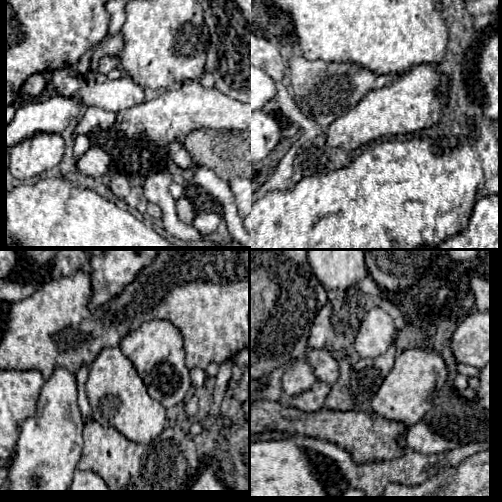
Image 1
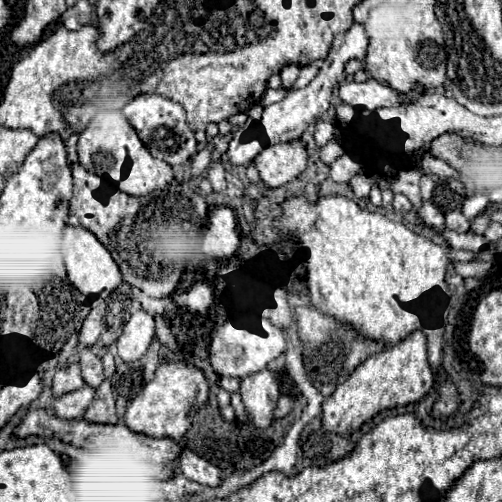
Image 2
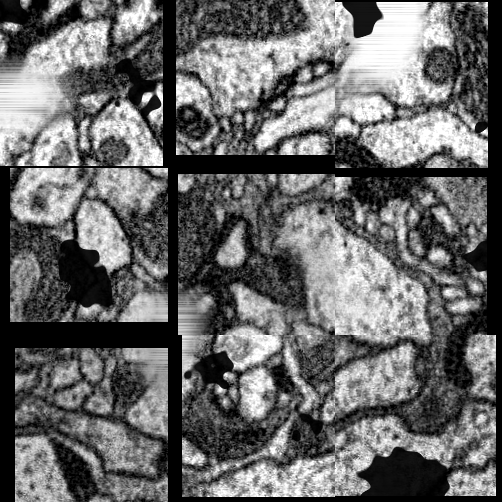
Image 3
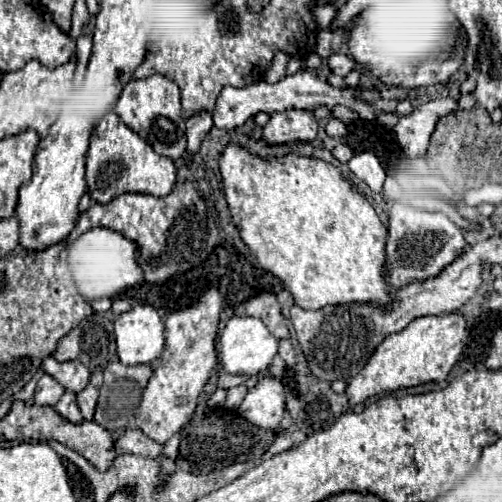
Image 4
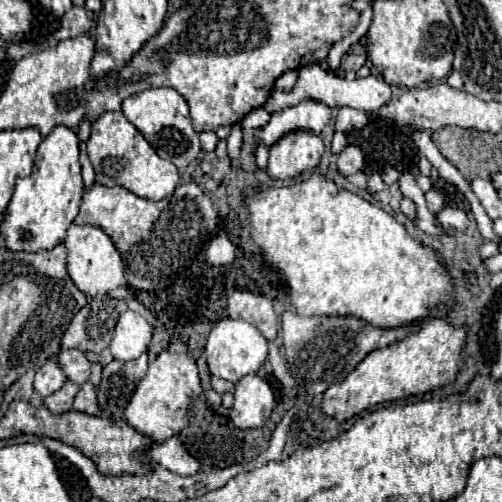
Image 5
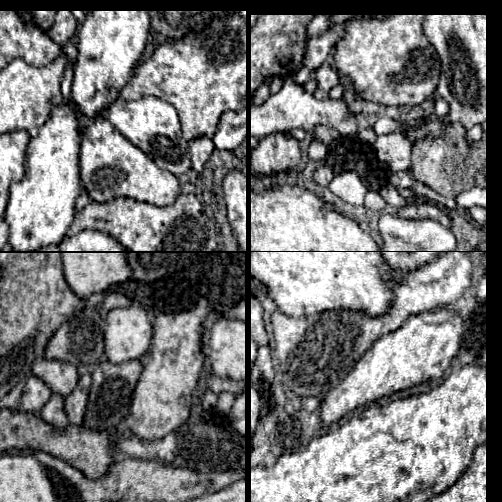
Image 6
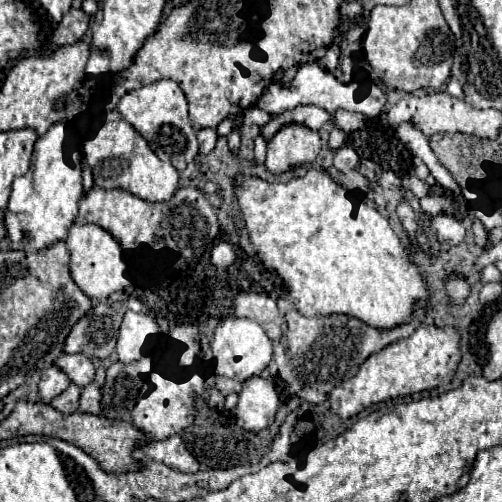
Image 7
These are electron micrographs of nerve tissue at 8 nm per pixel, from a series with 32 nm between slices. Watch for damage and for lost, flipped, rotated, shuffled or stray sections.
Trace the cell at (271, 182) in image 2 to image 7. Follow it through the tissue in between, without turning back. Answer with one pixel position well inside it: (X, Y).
(297, 144)

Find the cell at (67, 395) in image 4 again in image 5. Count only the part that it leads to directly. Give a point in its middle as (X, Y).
(60, 402)

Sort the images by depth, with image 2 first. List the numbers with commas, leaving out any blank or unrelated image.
2, 3, 1, 5, 7, 6, 4

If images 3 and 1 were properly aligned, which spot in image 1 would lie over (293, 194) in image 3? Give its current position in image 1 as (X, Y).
(25, 180)

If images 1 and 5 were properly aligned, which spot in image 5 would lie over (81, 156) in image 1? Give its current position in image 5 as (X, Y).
(337, 158)

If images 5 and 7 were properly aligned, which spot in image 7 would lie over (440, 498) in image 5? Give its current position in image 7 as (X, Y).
(444, 491)

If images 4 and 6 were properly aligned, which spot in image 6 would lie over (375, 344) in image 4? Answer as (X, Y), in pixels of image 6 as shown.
(364, 348)

